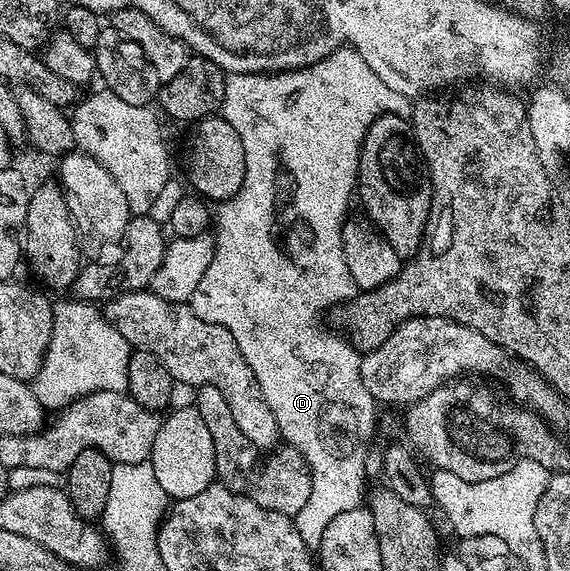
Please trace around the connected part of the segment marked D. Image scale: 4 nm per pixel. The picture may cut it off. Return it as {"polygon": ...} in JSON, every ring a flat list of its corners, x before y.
{"polygon":[[343,47,334,50,326,58,314,62,305,68,296,68,293,72,234,72,226,79,226,94,224,95,224,106,222,116,226,122,230,122,234,129,241,135,242,147,245,150,245,180,242,182,241,189,238,190,231,200,225,200,215,209,214,212,214,235,216,237,216,249,214,258,210,266,206,266,206,274,202,274,202,282,198,282,198,290,194,290,190,306,198,318,206,318,206,322,214,322,218,326,226,326,230,334,234,334,234,342,238,342,238,350,242,350,242,358,254,370,254,378,258,378,258,386,266,398,266,406,274,410,274,418,278,422,278,430,281,437,292,447,302,454,302,458,308,464,308,470,312,474,312,489,310,498,306,498,306,506,298,510,294,518,294,523,298,534,302,534,302,542,306,542,309,550,316,550,322,542,322,534,326,531,326,526,338,514,343,514,348,510,354,510,361,507,365,499,364,484,366,477,364,475,363,460,370,453,368,443,372,440,372,435,378,432,378,401,370,394,370,390,364,388,362,382,362,370,360,361,361,352,352,344,352,341,343,335,335,336,332,332,308,332,320,320,320,315,329,308,335,309,337,306,349,301,357,295,358,289,354,278,348,269,348,259,344,253,344,243,342,242,342,230,344,221,349,215,348,199,353,199,354,193,358,188,358,177,360,174,360,145,364,143,364,135,368,132,368,127,376,121,379,116,394,115,404,116,409,111,409,97,398,94,398,90,390,90,370,66,353,48]]}

